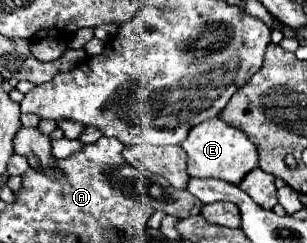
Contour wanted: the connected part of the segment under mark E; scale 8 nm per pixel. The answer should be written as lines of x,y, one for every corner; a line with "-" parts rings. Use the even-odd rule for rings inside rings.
222,118
206,120
188,132
188,138
180,144
188,154
188,176
190,178
218,178
230,184
240,184
244,176
258,168
258,150
252,146
244,132
228,126

